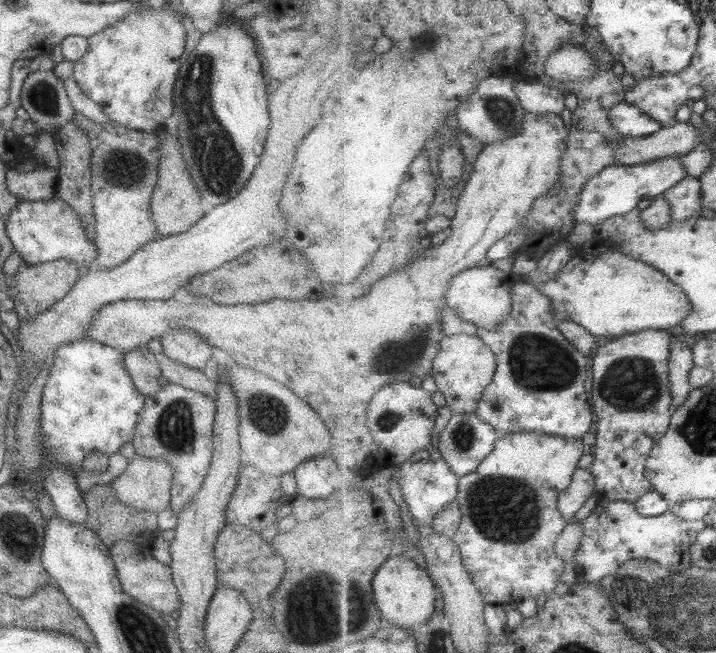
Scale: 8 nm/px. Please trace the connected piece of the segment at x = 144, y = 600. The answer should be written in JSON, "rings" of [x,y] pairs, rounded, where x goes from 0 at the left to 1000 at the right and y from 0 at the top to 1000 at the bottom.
{"rings":[[[163,828],[151,839],[151,845],[158,868],[161,868],[169,905],[176,913],[183,913],[197,925],[203,925],[201,928],[229,942],[235,942],[251,931],[253,917],[240,891],[240,881],[235,865],[225,864],[214,855],[198,851],[194,836],[180,832],[180,828]]]}

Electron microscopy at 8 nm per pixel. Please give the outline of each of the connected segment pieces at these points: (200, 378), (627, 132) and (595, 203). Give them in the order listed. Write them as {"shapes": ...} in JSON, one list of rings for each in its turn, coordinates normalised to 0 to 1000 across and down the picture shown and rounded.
{"shapes":[[[[226,539],[216,545],[230,585],[284,602],[284,605],[295,608],[297,616],[303,613],[302,585],[292,582],[282,568],[242,553]]],[[[874,156],[862,159],[853,168],[853,187],[867,207],[883,211],[915,207],[915,202],[920,202],[927,193],[912,178],[898,173],[890,162]]],[[[937,239],[887,254],[853,253],[828,270],[809,297],[809,309],[802,323],[803,342],[821,340],[832,348],[837,342],[859,331],[870,331],[890,320],[890,311],[901,305],[925,300],[926,294],[948,282],[959,271],[953,239]]]]}

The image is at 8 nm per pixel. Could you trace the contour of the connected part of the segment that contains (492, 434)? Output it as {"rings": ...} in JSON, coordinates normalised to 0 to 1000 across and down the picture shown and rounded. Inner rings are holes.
{"rings":[[[634,632],[616,662],[613,688],[638,729],[663,723],[691,689],[698,665],[665,632]]]}

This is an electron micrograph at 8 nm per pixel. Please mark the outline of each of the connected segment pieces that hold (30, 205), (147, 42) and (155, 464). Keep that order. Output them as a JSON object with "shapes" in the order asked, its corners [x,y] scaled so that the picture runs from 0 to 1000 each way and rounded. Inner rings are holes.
{"shapes":[[[[80,300],[68,306],[27,309],[7,337],[6,352],[31,407],[91,395],[115,417],[131,409],[131,395],[135,392],[131,369],[122,366],[110,331]]],[[[197,11],[180,17],[175,26],[161,32],[156,40],[122,57],[122,77],[103,98],[101,118],[113,139],[133,158],[152,185],[175,196],[214,204],[230,184],[240,181],[240,136],[254,101],[251,90],[257,83],[258,43],[253,23],[233,11]]],[[[189,695],[172,723],[158,732],[154,741],[163,764],[177,778],[221,787],[237,772],[239,729],[242,729],[242,718],[230,703],[205,703]]]]}

